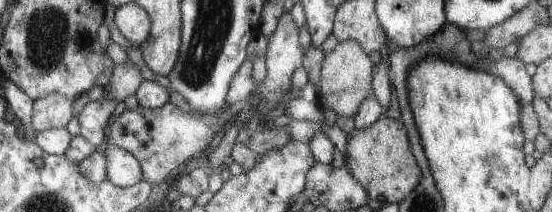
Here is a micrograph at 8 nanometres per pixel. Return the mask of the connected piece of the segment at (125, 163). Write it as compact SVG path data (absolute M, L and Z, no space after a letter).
M109 141L105 152L108 159L109 180L116 186L134 186L137 182L144 180L141 162L130 151Z

